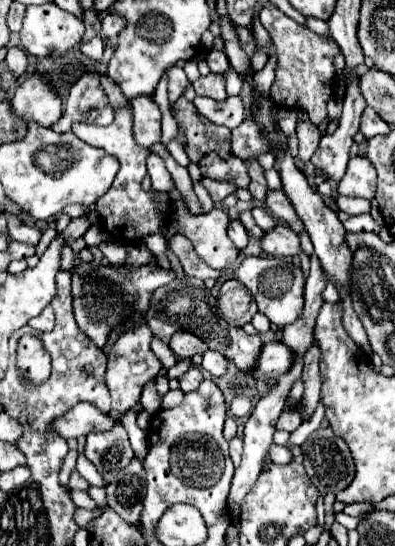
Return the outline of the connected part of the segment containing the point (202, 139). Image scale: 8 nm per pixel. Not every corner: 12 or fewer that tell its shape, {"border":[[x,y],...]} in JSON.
{"border":[[180,96],[172,104],[186,154],[198,164],[216,152],[228,160],[230,130],[214,126]]}

